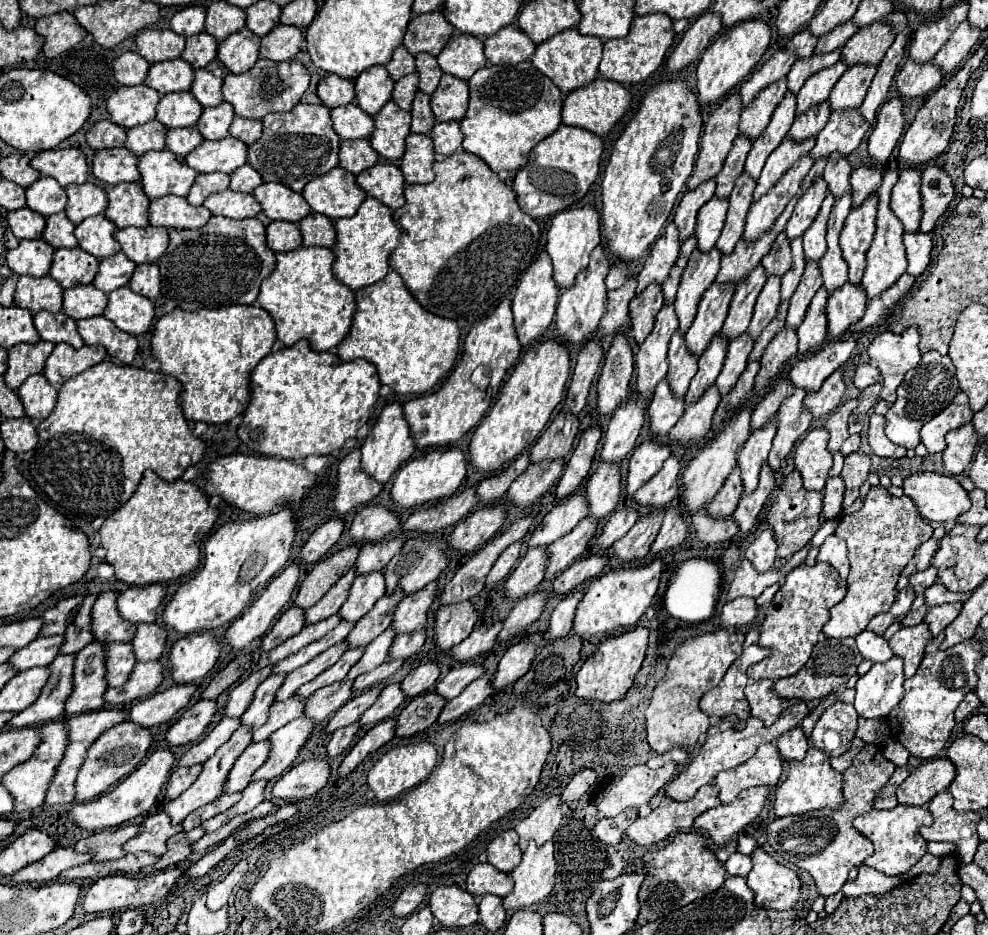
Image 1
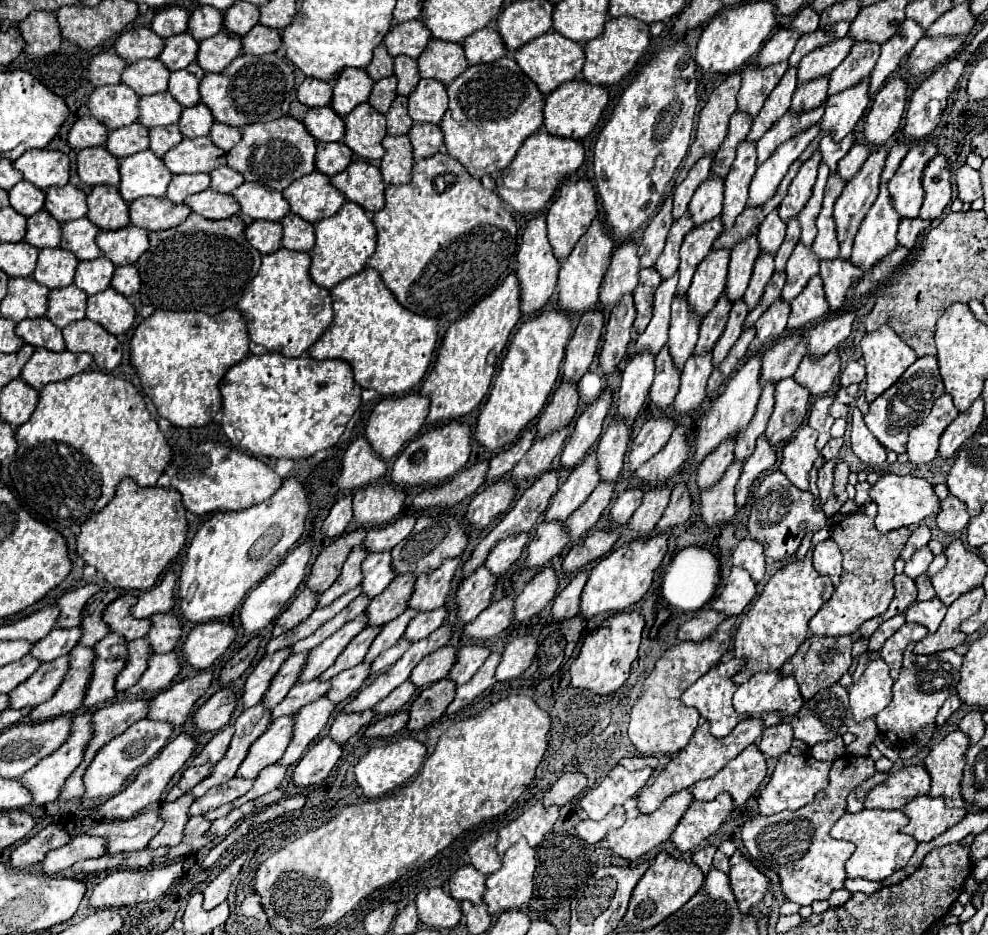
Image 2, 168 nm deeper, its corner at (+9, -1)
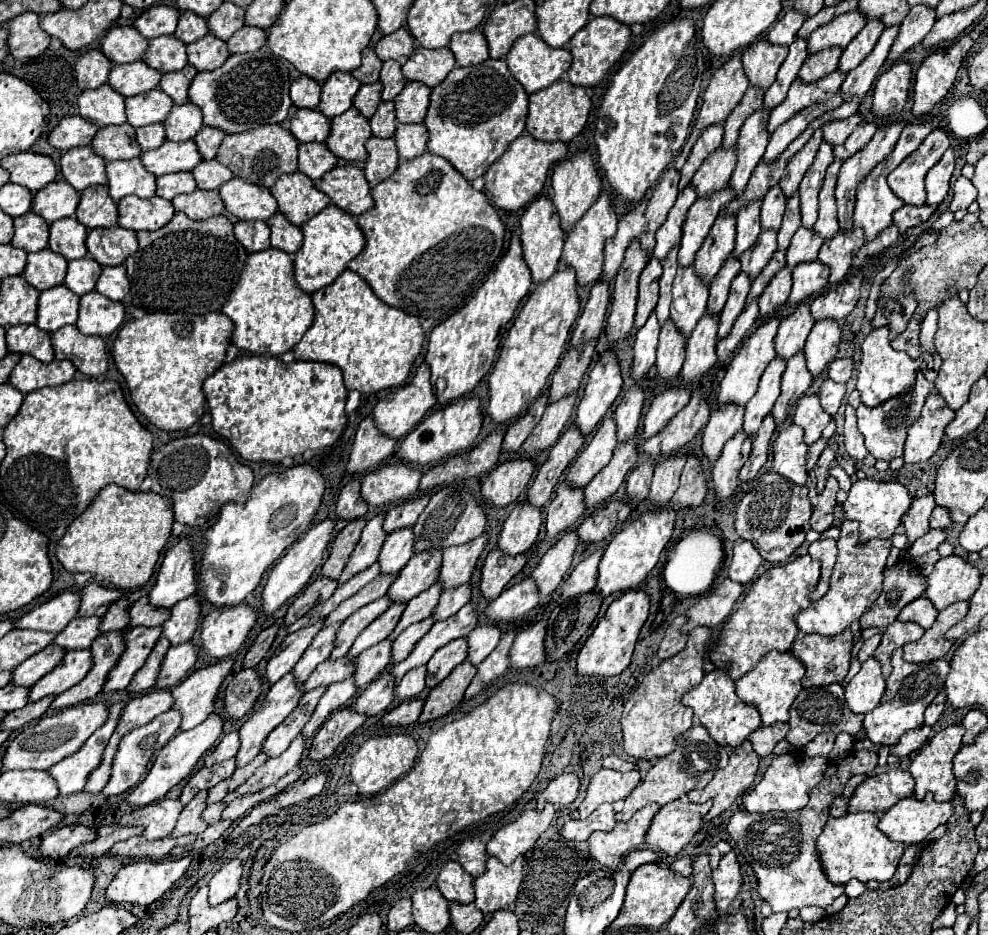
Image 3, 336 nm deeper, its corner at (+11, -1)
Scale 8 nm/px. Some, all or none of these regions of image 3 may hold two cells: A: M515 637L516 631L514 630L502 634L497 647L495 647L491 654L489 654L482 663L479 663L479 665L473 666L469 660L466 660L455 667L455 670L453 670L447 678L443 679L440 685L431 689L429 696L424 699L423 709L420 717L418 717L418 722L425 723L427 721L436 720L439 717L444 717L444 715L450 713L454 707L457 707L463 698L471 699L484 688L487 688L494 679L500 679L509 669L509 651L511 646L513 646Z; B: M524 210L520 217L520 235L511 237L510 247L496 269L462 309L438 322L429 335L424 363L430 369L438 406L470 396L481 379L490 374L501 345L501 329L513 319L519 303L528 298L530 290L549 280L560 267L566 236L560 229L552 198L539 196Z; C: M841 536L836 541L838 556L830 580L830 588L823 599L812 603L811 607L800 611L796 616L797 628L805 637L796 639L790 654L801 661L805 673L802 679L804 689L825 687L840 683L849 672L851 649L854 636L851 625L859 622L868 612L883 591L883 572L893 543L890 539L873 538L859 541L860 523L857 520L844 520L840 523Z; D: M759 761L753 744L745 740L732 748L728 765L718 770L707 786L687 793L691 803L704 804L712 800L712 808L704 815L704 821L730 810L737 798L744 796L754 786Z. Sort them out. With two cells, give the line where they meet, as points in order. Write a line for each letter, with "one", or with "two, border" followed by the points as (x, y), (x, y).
A: two, border (476, 666), (476, 671), (464, 691), (464, 697)
B: two, border (519, 236), (522, 259), (529, 271), (529, 277), (533, 286)
C: two, border (849, 628), (831, 635), (814, 632), (806, 634)
D: one

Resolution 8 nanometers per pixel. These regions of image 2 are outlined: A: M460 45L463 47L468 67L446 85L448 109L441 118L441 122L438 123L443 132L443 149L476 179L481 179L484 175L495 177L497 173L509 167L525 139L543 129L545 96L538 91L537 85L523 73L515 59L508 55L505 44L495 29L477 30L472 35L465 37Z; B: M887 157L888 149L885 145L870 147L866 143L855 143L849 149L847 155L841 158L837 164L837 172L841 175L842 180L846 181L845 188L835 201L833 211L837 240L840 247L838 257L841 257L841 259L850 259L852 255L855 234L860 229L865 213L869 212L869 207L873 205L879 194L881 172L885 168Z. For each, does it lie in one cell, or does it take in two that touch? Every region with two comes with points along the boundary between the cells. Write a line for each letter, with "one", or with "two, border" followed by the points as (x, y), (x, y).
A: two, border (507, 55), (493, 62), (468, 64)
B: two, border (872, 147), (859, 170), (846, 181)

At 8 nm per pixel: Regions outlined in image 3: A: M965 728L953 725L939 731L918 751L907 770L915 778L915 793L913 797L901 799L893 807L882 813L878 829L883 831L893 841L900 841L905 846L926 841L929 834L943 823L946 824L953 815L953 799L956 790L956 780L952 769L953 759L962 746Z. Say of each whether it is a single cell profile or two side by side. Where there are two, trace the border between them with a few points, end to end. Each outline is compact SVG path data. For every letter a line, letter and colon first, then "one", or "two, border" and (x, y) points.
A: two, border (913, 796), (920, 799), (930, 793), (936, 801), (951, 802)

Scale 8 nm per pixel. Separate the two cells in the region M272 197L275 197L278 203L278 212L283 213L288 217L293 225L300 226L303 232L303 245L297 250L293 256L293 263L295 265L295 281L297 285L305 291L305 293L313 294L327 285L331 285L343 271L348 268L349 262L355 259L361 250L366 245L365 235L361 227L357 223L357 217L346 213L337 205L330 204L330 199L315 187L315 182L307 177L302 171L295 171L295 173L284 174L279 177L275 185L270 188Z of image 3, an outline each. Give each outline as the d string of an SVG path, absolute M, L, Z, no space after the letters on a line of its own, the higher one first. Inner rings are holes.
M302 171L284 174L270 188L278 203L278 212L288 217L293 225L303 226L308 219L330 205L330 199L315 187L315 182Z
M327 205L307 223L300 226L303 232L303 245L293 256L295 281L305 293L313 294L327 285L331 285L349 262L355 259L366 245L365 235L357 223L357 217L346 213L337 205Z

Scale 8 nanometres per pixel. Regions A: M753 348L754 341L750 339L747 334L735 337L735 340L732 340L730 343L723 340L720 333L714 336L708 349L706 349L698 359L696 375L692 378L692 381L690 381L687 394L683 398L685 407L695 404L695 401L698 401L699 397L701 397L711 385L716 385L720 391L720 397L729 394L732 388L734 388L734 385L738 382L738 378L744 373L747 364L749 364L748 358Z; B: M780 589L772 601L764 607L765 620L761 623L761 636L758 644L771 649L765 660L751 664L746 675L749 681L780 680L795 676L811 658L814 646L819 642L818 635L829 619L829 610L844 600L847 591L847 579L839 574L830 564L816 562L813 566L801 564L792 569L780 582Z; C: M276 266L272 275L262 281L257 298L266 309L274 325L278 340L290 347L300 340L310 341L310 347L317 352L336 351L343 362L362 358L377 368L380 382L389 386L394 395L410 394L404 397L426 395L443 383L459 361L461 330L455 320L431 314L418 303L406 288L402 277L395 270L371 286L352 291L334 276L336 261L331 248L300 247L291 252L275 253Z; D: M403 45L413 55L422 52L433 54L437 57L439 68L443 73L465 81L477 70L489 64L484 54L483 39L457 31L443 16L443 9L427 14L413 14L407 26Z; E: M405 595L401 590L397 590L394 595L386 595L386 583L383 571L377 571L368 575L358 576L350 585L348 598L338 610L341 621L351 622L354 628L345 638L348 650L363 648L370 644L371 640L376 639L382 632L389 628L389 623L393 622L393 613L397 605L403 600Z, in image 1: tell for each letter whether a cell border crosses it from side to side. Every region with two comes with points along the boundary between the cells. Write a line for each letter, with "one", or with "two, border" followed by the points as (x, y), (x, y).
A: two, border (727, 343), (725, 357), (714, 382), (715, 384)
B: one
C: two, border (355, 291), (356, 307), (351, 327), (349, 332), (336, 346), (336, 350)
D: two, border (456, 30), (446, 41), (445, 46), (437, 56)
E: two, border (385, 595), (369, 609), (354, 623)

